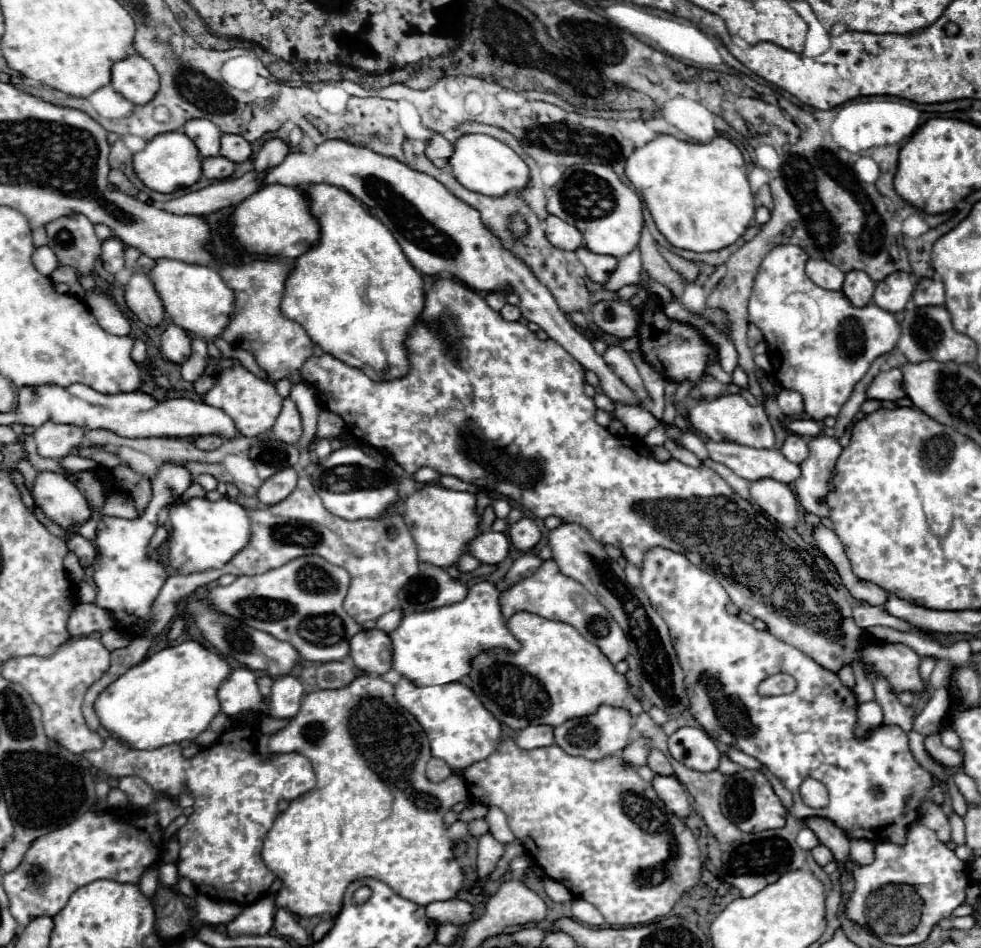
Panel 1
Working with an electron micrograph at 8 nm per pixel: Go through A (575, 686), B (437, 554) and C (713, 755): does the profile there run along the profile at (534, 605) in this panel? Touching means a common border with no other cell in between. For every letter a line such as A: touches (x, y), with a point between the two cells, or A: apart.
A: touches (570, 626)
B: apart
C: apart

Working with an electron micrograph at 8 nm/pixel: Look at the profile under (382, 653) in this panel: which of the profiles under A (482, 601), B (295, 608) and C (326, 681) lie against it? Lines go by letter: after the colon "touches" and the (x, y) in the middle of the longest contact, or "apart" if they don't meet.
A: touches (392, 651)
B: touches (350, 641)
C: touches (353, 664)

